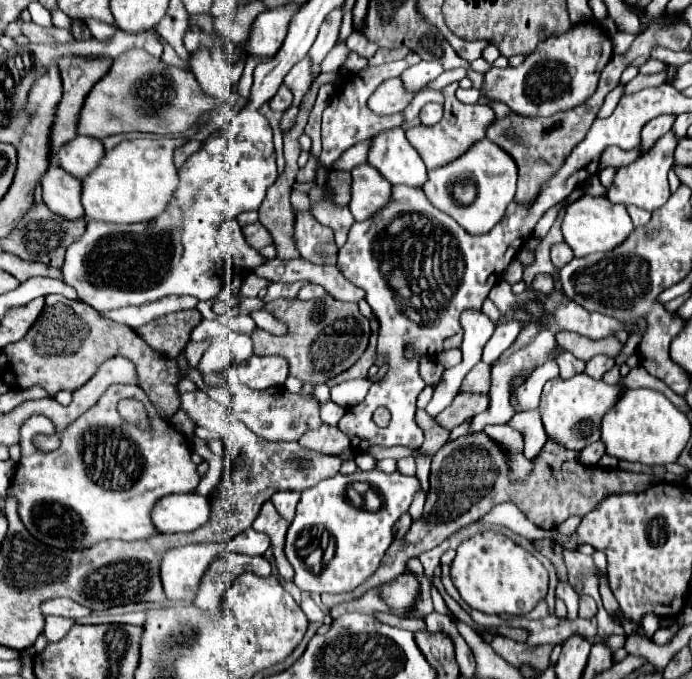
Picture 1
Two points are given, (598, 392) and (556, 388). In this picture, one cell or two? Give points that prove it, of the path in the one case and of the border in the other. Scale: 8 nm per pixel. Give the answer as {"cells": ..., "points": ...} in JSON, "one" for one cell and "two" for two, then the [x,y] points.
{"cells":"one","points":[[572,406]]}

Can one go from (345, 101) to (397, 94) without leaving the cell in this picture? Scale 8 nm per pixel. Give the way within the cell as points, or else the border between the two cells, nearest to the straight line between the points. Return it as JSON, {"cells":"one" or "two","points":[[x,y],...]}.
{"cells":"two","points":[[400,77],[383,81],[375,89],[371,97],[369,97],[368,106],[371,111],[382,116],[403,112]]}

